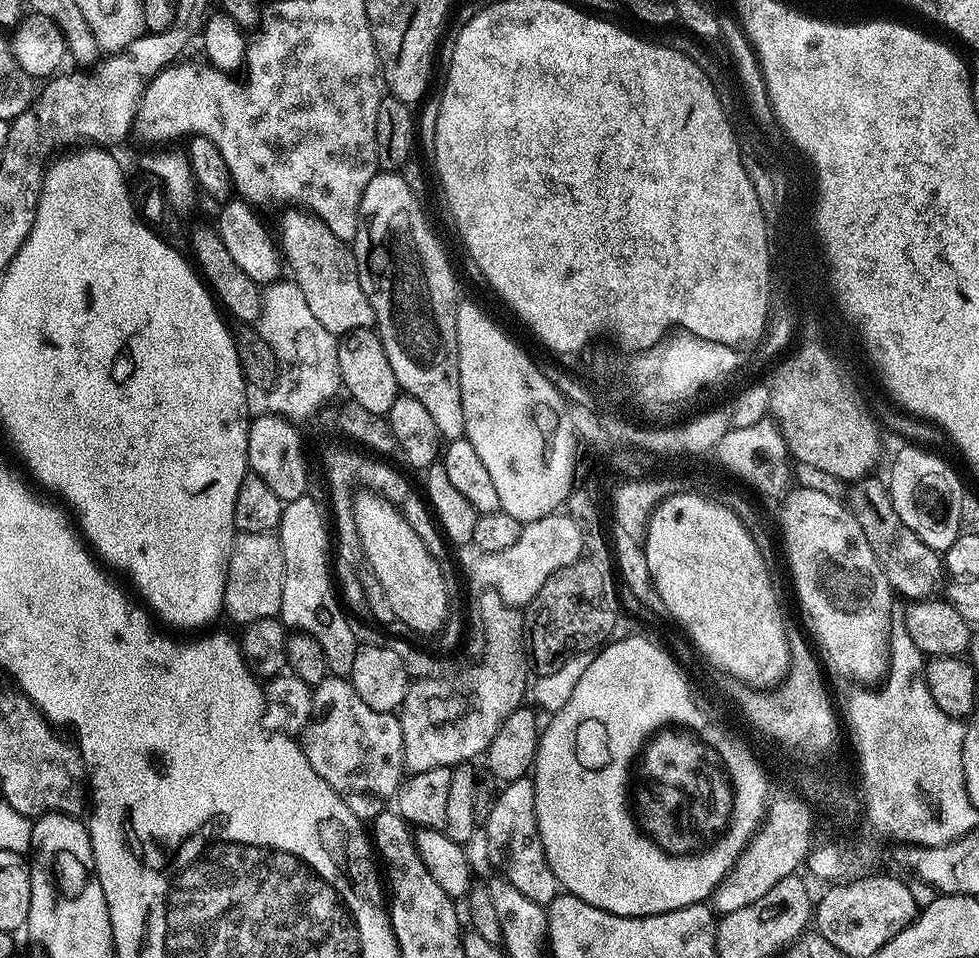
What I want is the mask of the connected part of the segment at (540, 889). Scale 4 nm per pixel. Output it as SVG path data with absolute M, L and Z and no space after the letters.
M528 776L507 781L499 789L494 806L482 824L482 836L488 843L488 860L503 879L509 880L530 902L547 906L558 895L554 870L546 862L542 838L536 821L534 786Z

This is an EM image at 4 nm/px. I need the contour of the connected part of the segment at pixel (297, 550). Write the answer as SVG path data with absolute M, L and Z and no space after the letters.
M304 495L302 498L297 500L289 500L285 503L284 513L280 519L280 526L278 529L278 535L280 537L280 545L282 546L282 558L284 559L284 585L282 586L282 606L280 607L279 619L285 620L289 624L289 629L299 630L302 632L309 632L311 636L318 642L318 646L322 646L322 654L326 654L326 662L328 663L329 673L333 676L343 676L345 678L351 677L352 667L354 666L354 654L358 647L358 639L356 640L356 632L352 629L349 613L342 607L341 598L338 595L337 589L334 587L334 572L330 567L330 560L328 564L328 532L330 536L330 528L326 523L324 525L324 514L326 518L326 512L320 509L320 504L316 500L311 500L311 495Z

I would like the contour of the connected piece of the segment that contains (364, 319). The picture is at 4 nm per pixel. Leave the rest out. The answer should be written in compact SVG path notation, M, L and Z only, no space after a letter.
M285 205L278 218L280 249L294 276L293 283L302 302L310 307L314 318L322 322L326 330L336 336L354 329L372 328L376 315L357 276L356 255L351 245L333 233L319 216L294 205Z

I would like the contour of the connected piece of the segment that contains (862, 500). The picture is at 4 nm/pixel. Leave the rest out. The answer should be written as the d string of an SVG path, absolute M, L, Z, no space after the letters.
M868 474L859 482L853 483L852 500L850 507L856 515L858 526L862 526L862 534L866 534L866 542L874 550L878 562L884 567L884 573L888 579L888 585L893 593L908 596L909 601L922 600L933 595L936 583L942 573L941 553L930 550L910 526L898 518L898 514L892 505L892 499L888 493L888 485L883 479L875 480L874 475Z

